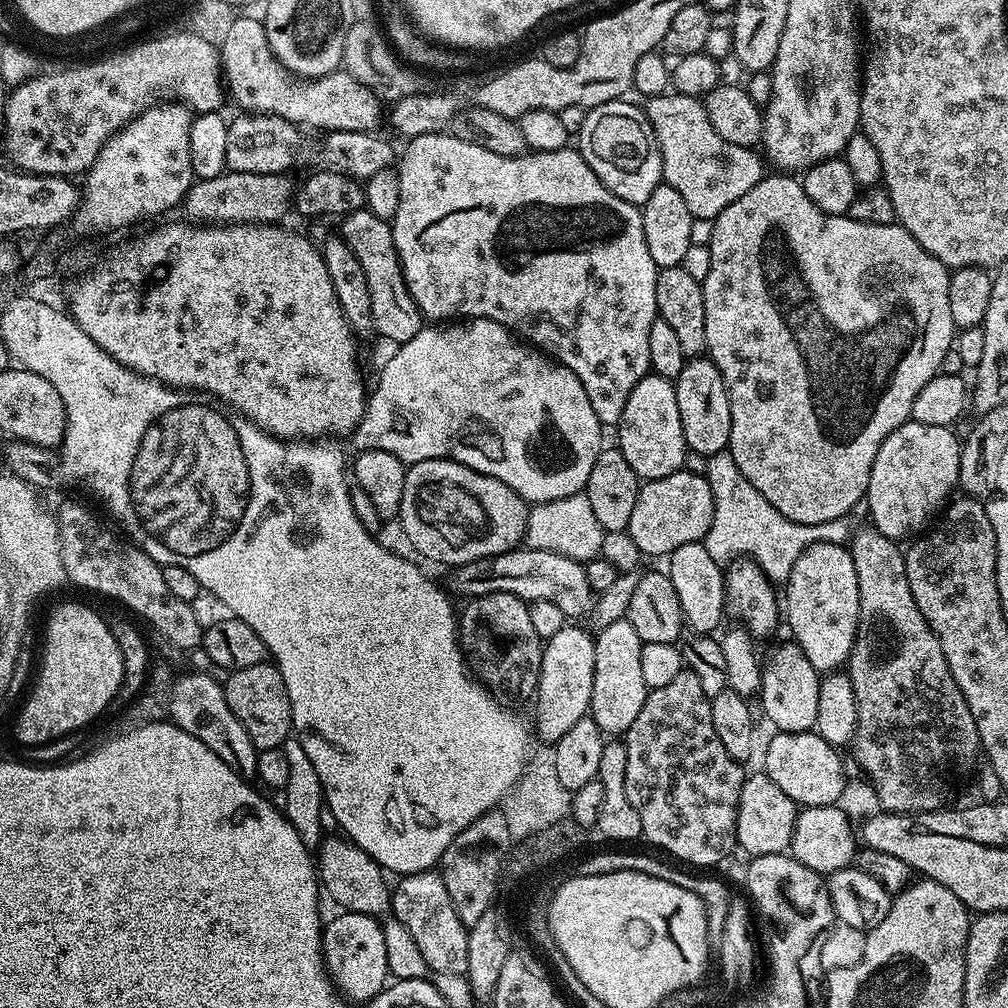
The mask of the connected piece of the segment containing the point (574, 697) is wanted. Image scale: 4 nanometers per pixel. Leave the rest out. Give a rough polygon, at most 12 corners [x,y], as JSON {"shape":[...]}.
{"shape":[[565,623],[543,641],[534,693],[548,746],[589,715],[596,641]]}

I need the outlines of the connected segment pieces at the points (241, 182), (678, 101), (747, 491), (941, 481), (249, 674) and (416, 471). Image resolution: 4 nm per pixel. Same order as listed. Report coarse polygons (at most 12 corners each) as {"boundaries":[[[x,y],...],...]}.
{"boundaries":[[[225,171],[195,181],[195,223],[270,224],[291,211],[287,173]],[[669,91],[642,107],[663,183],[697,221],[764,179],[761,153],[726,142],[703,99]],[[727,450],[703,476],[714,518],[702,542],[721,566],[755,562],[787,582],[802,550],[844,544],[847,519],[778,514]],[[909,419],[870,470],[871,527],[929,527],[960,482],[962,440]],[[275,664],[235,669],[226,702],[257,750],[293,735]],[[456,460],[405,471],[398,524],[459,566],[521,547],[528,509]]]}

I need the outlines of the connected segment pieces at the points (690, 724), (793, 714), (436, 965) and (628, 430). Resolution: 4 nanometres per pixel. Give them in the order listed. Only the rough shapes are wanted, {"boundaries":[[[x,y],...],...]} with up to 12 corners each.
{"boundaries":[[[697,675],[626,746],[643,839],[700,870],[737,847],[745,765]],[[790,640],[764,654],[773,729],[808,732],[822,676]],[[429,870],[391,889],[433,973],[465,975],[469,929],[444,877]],[[643,376],[626,398],[620,453],[641,481],[683,469],[673,381]]]}

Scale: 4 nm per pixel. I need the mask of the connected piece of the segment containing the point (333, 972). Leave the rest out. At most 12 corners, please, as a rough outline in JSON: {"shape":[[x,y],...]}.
{"shape":[[341,911],[322,928],[341,997],[370,1002],[390,980],[381,921]]}

